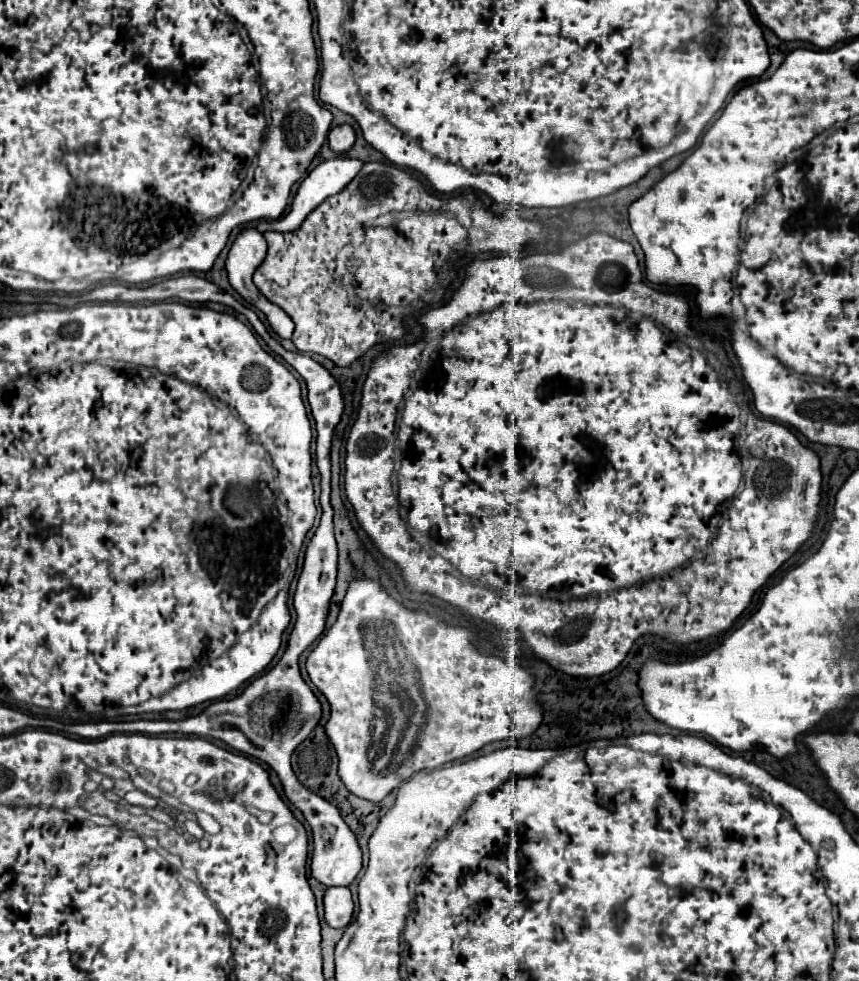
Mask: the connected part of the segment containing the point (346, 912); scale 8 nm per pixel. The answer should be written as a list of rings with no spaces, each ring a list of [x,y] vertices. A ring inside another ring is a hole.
[[[328,887],[324,895],[324,919],[330,927],[346,927],[352,919],[352,893],[348,887]]]

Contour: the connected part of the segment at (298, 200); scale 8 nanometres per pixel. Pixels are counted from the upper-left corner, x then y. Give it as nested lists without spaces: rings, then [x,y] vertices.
[[[338,155],[338,157],[334,157],[334,159],[322,161],[322,163],[320,163],[316,169],[312,169],[312,171],[308,173],[308,177],[300,183],[300,187],[298,187],[298,191],[296,191],[296,195],[294,195],[290,213],[286,213],[280,221],[260,221],[260,223],[256,225],[256,229],[258,229],[260,233],[264,233],[264,231],[280,231],[280,233],[284,233],[284,231],[294,231],[294,229],[298,229],[298,225],[304,221],[304,217],[306,217],[312,209],[316,209],[316,207],[318,207],[324,199],[328,199],[330,195],[340,193],[340,191],[358,175],[360,169],[362,169],[362,161],[360,161],[360,159],[352,159],[352,157],[342,157],[342,155]]]

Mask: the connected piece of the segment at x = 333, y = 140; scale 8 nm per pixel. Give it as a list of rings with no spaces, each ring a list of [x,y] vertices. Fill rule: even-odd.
[[[338,125],[328,135],[328,143],[330,143],[332,151],[336,151],[336,153],[348,151],[354,145],[354,139],[356,139],[356,133],[350,125]]]

